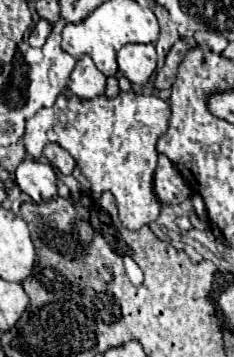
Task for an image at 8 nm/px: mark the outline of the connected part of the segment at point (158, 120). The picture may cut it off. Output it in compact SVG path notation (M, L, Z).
M66 89L64 93L60 93L60 97L50 109L40 109L34 117L26 121L24 145L26 145L26 151L36 159L42 157L42 149L46 147L46 143L58 143L60 147L64 147L76 159L76 165L80 167L82 175L92 183L94 199L100 199L104 191L110 191L116 197L120 219L124 221L124 225L136 231L144 225L154 223L160 215L160 201L154 193L154 169L158 159L156 141L166 131L168 117L170 117L168 103L154 95L138 95L130 89L128 93L120 91L114 99L100 95L84 101L72 95L70 89Z

